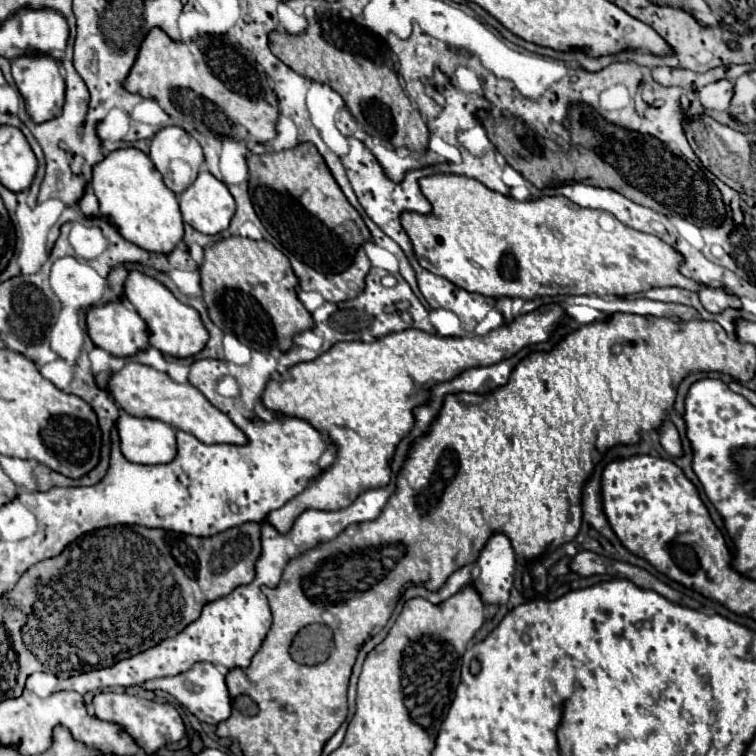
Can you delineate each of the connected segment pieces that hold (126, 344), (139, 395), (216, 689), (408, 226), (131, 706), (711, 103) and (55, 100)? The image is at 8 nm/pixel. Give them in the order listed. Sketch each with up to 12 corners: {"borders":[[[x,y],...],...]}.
{"borders":[[[123,300],[89,308],[93,344],[119,358],[149,342],[143,318]],[[131,362],[109,394],[205,444],[245,434],[193,384]],[[199,662],[177,676],[149,680],[145,690],[175,696],[201,722],[231,714],[225,676]],[[419,178],[419,264],[491,298],[681,286],[657,236],[565,196]],[[101,692],[91,712],[153,754],[185,736],[171,704]],[[717,80],[699,90],[701,104],[727,110],[733,82]],[[53,56],[13,58],[13,80],[35,122],[61,114]]]}

